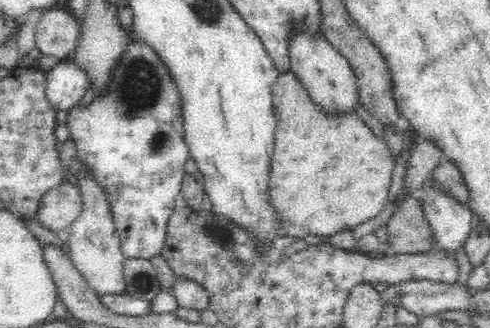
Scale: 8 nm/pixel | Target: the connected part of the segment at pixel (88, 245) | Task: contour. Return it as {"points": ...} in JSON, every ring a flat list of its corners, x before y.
{"points":[[78,152,70,159,69,171,78,178,78,187,82,192,83,207,80,215,67,230,69,235,69,256,76,270,81,273,87,285,99,296,106,294,127,294,123,280,123,255,120,239,117,235,114,216,108,205,108,190,96,180,96,174,78,158]]}

